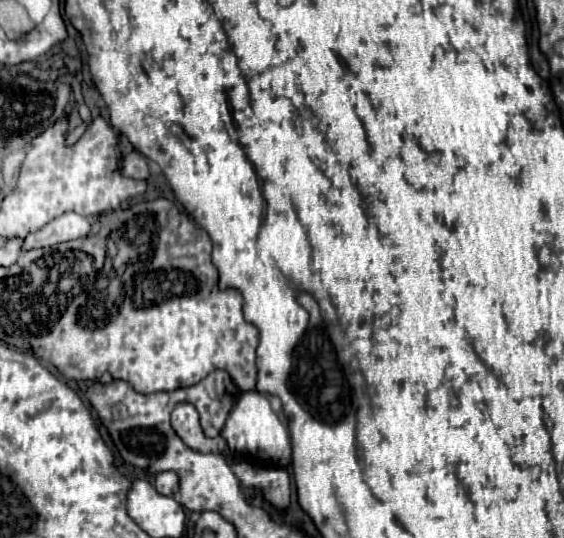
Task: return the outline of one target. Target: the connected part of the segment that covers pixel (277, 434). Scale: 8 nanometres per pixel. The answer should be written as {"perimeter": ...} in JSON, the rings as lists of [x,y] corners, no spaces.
{"perimeter":[[[242,391],[236,399],[232,411],[228,413],[226,425],[222,429],[222,437],[228,443],[228,449],[232,453],[252,453],[262,459],[270,459],[278,465],[288,465],[292,447],[290,447],[290,435],[286,427],[280,423],[278,415],[272,411],[268,399],[258,391]]]}

